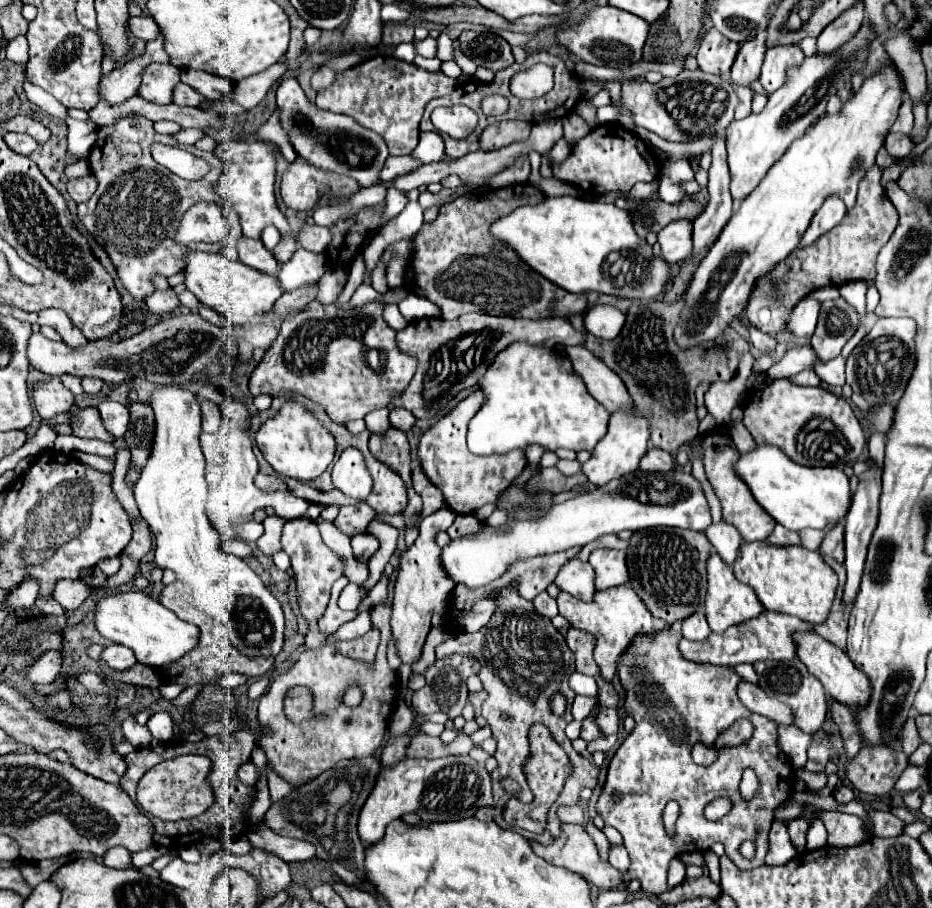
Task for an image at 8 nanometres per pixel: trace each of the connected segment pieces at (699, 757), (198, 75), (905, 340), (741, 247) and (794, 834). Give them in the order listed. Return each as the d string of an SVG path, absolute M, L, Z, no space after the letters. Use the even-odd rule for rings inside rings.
M696 744L692 748L692 758L696 764L702 764L702 766L710 766L716 762L718 758L718 746L702 746L702 744Z
M182 70L180 80L198 90L206 100L218 100L218 96L224 96L232 88L230 80L200 70Z
M878 318L862 344L846 358L846 384L868 404L896 404L904 394L914 368L914 324L912 318Z
M884 66L864 80L862 88L842 106L840 114L826 114L816 120L800 140L794 140L788 152L770 168L768 176L744 198L694 272L684 294L680 322L674 328L674 340L680 350L716 340L734 318L740 318L756 282L770 274L774 266L796 248L814 212L828 194L838 194L848 210L852 210L858 182L868 168L874 166L876 152L898 118L904 96L906 92L898 70Z
M796 818L788 822L788 832L790 832L790 840L796 848L806 848L806 830L810 828L812 820L808 818Z

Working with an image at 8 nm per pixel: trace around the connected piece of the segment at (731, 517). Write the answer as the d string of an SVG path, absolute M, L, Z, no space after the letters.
M716 424L710 432L706 432L702 436L700 456L702 456L702 464L704 464L704 470L706 470L708 482L712 484L712 488L714 488L714 492L716 492L720 504L722 504L722 520L728 522L728 524L734 524L736 530L742 534L744 542L766 540L770 536L770 532L774 530L776 522L772 520L772 516L768 516L768 512L764 512L764 508L760 508L760 504L756 504L756 498L752 496L752 492L736 476L734 464L738 462L740 452L736 450L736 444L732 442L730 428L726 424Z

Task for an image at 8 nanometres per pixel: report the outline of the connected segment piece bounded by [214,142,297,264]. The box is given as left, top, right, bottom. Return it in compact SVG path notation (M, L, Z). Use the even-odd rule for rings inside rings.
M226 142L218 144L214 154L222 160L224 172L218 178L214 190L216 194L240 216L240 226L244 236L248 238L260 238L262 230L272 224L280 230L282 239L274 248L274 256L280 264L288 262L292 254L297 250L296 239L291 235L290 224L284 218L284 214L276 206L274 198L274 164L276 164L276 146L270 142Z

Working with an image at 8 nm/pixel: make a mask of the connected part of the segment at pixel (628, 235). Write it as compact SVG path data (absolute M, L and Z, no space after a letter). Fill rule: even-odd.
M548 196L536 206L516 208L516 212L492 224L490 232L516 248L520 258L544 278L574 294L598 292L628 300L650 300L670 282L670 264L662 256L654 256L652 246L636 234L630 212L614 204Z

